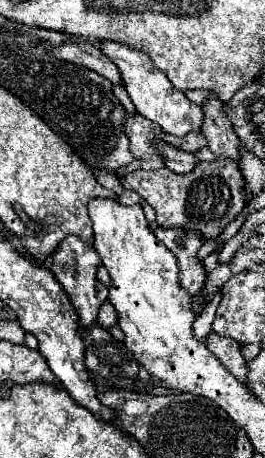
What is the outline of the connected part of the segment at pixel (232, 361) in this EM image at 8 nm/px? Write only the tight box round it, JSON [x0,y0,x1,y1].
[207,331,249,385]

